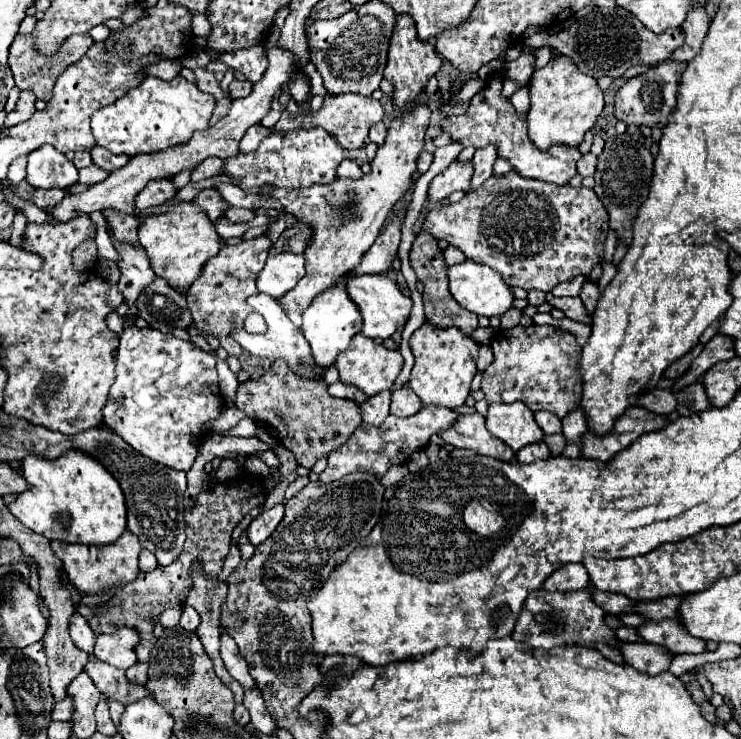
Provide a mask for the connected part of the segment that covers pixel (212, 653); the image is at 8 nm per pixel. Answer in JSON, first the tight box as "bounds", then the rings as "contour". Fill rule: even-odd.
{"bounds":[185,560,227,660],"contour":[[[201,560],[191,564],[191,580],[193,588],[189,590],[185,604],[199,612],[201,624],[197,626],[197,636],[201,638],[209,658],[215,660],[219,658],[219,614],[227,598],[227,584],[217,578],[209,578],[203,572]]]}

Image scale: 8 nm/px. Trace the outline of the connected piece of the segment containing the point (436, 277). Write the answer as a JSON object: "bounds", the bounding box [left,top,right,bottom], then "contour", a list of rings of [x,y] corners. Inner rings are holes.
{"bounds":[409,230,479,334],"contour":[[[421,230],[417,236],[415,236],[415,242],[411,246],[411,254],[409,254],[409,260],[411,260],[411,266],[417,274],[417,278],[423,282],[423,304],[425,304],[425,316],[427,316],[427,322],[433,324],[433,326],[439,326],[439,328],[449,328],[449,326],[455,326],[459,328],[463,334],[471,334],[479,324],[477,324],[477,314],[473,312],[467,312],[465,308],[457,306],[457,302],[453,302],[453,296],[449,294],[449,288],[447,288],[447,264],[445,264],[445,258],[443,258],[443,250],[437,246],[437,240]]]}

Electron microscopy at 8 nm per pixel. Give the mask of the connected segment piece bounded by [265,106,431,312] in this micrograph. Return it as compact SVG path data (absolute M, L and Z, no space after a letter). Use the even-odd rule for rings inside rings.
M415 106L413 112L401 114L395 118L387 130L385 144L377 150L369 174L353 180L353 178L335 178L329 182L329 186L309 186L301 190L285 190L277 188L273 192L265 192L277 200L281 200L285 212L295 214L299 220L307 220L313 226L313 242L305 250L305 270L307 274L299 280L299 284L289 290L279 302L285 310L303 312L315 294L323 292L325 288L337 284L341 276L345 276L349 270L353 270L359 262L365 250L375 242L379 230L383 228L391 208L397 200L411 188L415 162L419 152L423 150L423 138L429 124L431 110L427 106ZM327 198L335 198L335 204L329 204ZM349 198L357 198L357 206L353 206L353 214L357 218L341 218L341 202L349 202Z

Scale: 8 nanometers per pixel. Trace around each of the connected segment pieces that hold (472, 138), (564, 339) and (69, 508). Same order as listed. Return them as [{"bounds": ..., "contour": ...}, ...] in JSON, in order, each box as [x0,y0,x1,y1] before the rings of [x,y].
[{"bounds":[441,74,581,184],"contour":[[[493,74],[487,82],[487,86],[477,92],[471,100],[469,110],[463,116],[449,116],[441,120],[441,128],[451,134],[455,142],[461,142],[463,146],[475,146],[483,148],[487,144],[495,144],[499,156],[505,156],[511,160],[513,170],[519,174],[525,174],[525,178],[545,180],[553,184],[567,184],[577,174],[577,160],[581,158],[581,152],[577,148],[569,146],[551,146],[547,152],[541,152],[535,148],[535,144],[527,138],[527,122],[525,116],[519,116],[515,108],[511,106],[509,98],[501,98],[503,88],[503,76]]]},{"bounds":[481,324,581,418],"contour":[[[537,324],[515,326],[511,330],[499,330],[491,340],[491,348],[493,348],[493,362],[483,372],[483,382],[481,382],[481,390],[485,392],[485,400],[489,404],[493,402],[509,404],[519,400],[527,404],[533,412],[547,410],[559,418],[565,418],[569,412],[579,408],[581,376],[577,372],[577,362],[581,356],[581,346],[577,344],[575,334],[553,326],[537,326]]]},{"bounds":[9,450,127,546],"contour":[[[73,450],[55,462],[27,456],[21,464],[21,472],[33,488],[17,494],[9,510],[29,530],[49,540],[91,546],[113,544],[127,530],[127,508],[119,482],[87,454]]]}]

